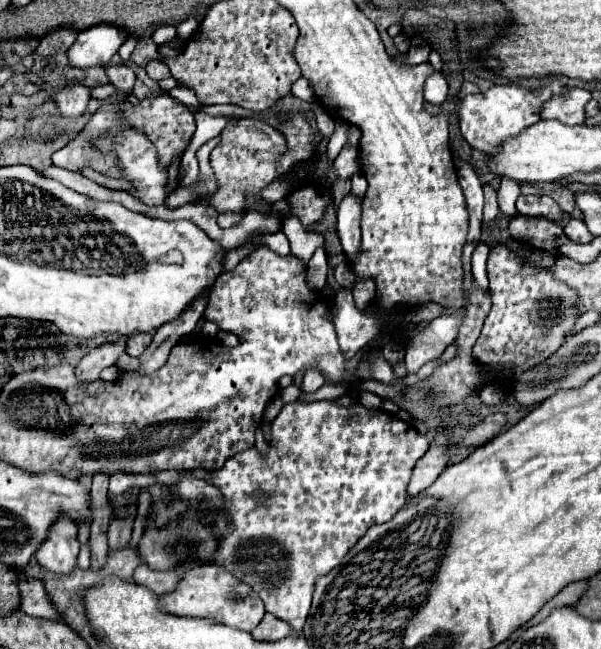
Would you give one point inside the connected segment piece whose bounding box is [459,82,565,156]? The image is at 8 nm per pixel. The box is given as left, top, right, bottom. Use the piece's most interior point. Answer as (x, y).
(485, 119)

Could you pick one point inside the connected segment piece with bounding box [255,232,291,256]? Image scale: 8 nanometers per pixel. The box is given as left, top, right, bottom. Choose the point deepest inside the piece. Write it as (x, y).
(278, 242)

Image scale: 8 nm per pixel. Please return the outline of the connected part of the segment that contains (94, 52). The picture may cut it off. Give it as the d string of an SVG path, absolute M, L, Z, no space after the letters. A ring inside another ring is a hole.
M93 26L83 30L67 50L69 64L75 68L105 66L125 40L125 30L117 30L117 26Z

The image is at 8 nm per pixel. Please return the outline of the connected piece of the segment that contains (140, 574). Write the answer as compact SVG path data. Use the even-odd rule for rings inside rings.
M141 564L135 574L133 574L133 580L141 586L147 586L149 590L153 590L155 594L169 594L177 588L177 582L179 582L179 574L177 572L155 572L155 570L149 570L149 566Z

